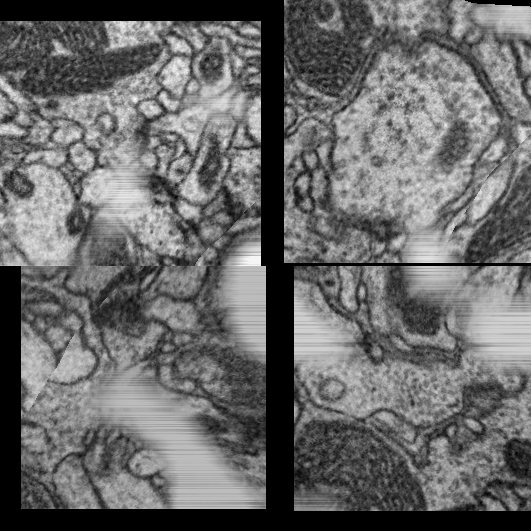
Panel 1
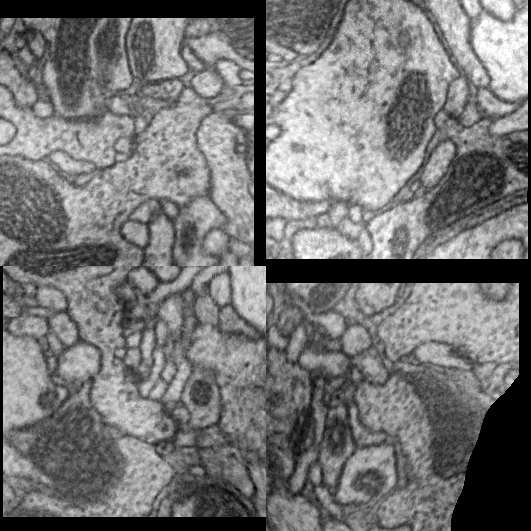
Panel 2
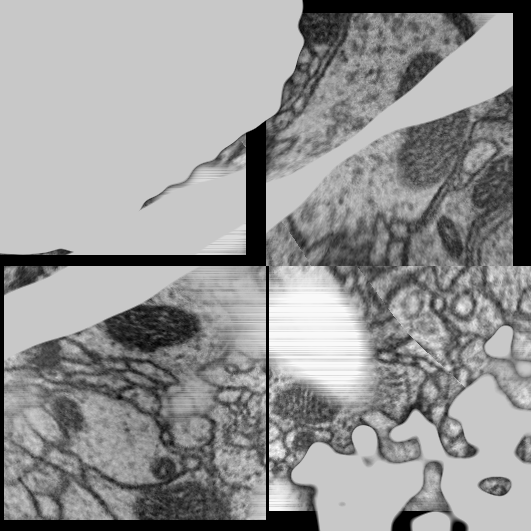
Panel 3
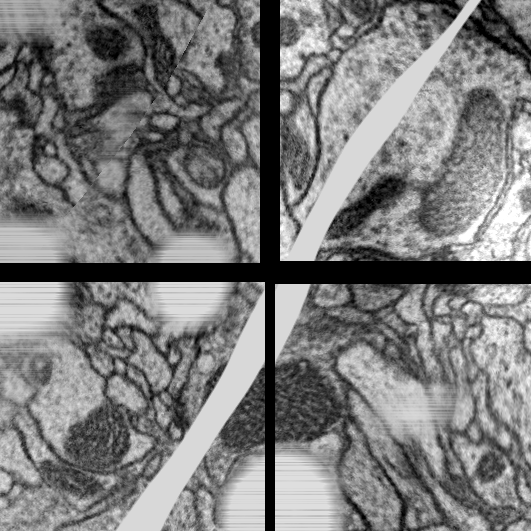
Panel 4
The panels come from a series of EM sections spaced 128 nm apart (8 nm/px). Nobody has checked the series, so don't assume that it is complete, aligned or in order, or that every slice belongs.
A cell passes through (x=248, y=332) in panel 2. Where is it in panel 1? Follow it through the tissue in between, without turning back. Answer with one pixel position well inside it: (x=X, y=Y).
(x=241, y=140)

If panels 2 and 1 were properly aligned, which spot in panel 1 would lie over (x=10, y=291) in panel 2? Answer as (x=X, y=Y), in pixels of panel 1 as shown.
(x=26, y=118)

